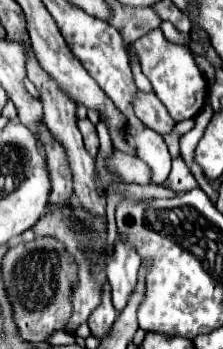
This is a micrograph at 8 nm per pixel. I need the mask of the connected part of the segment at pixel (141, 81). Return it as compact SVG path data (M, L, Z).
M130 63L130 67L132 67L132 73L134 73L134 83L136 83L136 87L140 89L140 91L152 91L152 87L150 87L150 83L148 83L148 77L142 73L142 69L140 69L140 63Z

